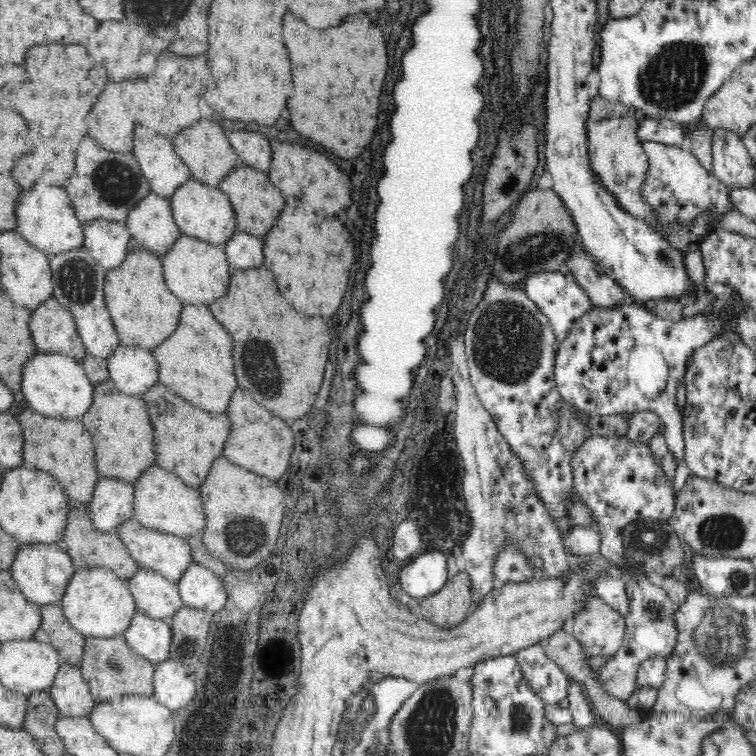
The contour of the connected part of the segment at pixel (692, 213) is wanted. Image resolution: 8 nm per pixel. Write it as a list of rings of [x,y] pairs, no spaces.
[[[644,140],[641,145],[645,150],[648,161],[650,161],[649,179],[645,184],[646,203],[658,213],[660,220],[664,225],[690,225],[698,218],[698,215],[704,214],[709,209],[714,209],[711,216],[711,232],[716,229],[716,218],[726,215],[730,208],[735,208],[731,203],[729,189],[720,183],[713,172],[709,172],[701,166],[698,161],[695,150],[683,150],[670,144],[660,144],[657,141]]]

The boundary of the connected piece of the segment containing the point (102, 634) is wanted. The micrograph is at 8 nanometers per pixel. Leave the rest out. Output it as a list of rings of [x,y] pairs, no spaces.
[[[100,566],[75,569],[59,604],[69,623],[80,634],[94,638],[122,637],[126,628],[130,626],[132,616],[138,612],[134,597],[128,589],[127,580]]]

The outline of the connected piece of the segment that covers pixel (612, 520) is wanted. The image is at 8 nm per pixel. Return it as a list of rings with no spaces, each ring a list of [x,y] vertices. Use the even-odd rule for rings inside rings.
[[[592,434],[574,452],[573,460],[570,461],[570,468],[574,473],[574,492],[578,494],[578,498],[582,499],[582,503],[590,509],[591,518],[596,524],[598,535],[601,538],[601,546],[598,548],[598,552],[610,562],[610,569],[613,568],[611,564],[617,564],[623,570],[627,570],[623,578],[645,576],[642,571],[630,573],[630,565],[626,563],[626,557],[624,557],[621,530],[630,522],[640,520],[640,518],[644,518],[644,520],[648,520],[648,518],[669,520],[673,516],[676,500],[674,499],[673,481],[666,479],[661,467],[661,460],[657,460],[657,457],[653,456],[654,452],[650,449],[649,442],[631,441],[626,435],[608,438],[599,434]]]

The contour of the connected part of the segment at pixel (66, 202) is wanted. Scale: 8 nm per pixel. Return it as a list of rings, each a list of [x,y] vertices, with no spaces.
[[[38,184],[38,186],[30,188],[30,190],[24,190],[22,196],[20,196],[20,204],[18,204],[18,208],[15,206],[14,210],[17,222],[16,232],[47,256],[68,252],[68,250],[72,248],[80,248],[80,246],[83,246],[84,223],[76,216],[74,207],[71,204],[65,188],[58,186],[46,186],[46,188],[42,188],[42,186]]]

